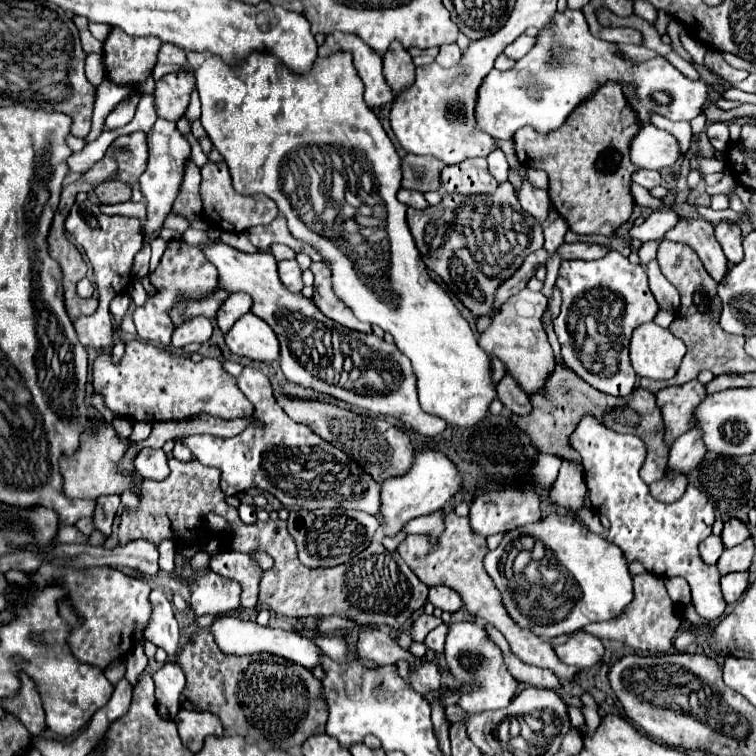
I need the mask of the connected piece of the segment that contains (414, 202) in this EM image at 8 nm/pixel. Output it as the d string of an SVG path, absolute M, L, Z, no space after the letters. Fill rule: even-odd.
M401 189L399 195L397 195L397 199L399 199L401 203L413 207L413 209L425 209L425 207L429 205L427 199L423 197L423 193L419 193L419 191L409 191L409 189Z

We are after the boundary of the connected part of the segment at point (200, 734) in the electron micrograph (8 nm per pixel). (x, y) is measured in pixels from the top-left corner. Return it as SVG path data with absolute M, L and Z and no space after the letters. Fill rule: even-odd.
M179 709L175 717L175 725L179 729L183 745L199 753L203 741L213 735L213 737L223 737L223 725L217 719L217 715L209 711L189 711L189 709Z

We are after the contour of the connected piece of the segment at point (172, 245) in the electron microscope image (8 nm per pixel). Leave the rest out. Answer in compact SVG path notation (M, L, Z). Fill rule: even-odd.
M173 239L167 243L167 249L161 257L161 263L159 263L157 271L149 275L149 281L155 287L155 295L147 297L145 305L135 307L135 313L133 313L135 327L137 327L137 333L141 339L170 345L175 326L169 319L169 311L173 309L175 301L177 303L179 301L199 301L199 299L205 299L205 295L213 295L213 291L219 285L219 273L203 257L203 253L197 247L191 247L181 239Z

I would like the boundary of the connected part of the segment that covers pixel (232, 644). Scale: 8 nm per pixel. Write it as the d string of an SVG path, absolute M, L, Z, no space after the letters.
M223 615L219 619L215 619L209 627L211 635L215 637L215 643L221 647L221 651L225 651L227 655L253 655L253 653L273 653L273 655L281 655L283 659L295 661L307 669L319 665L319 653L321 649L309 641L299 637L293 631L285 631L285 629L271 629L271 627L259 627L253 621L243 621L231 615Z

